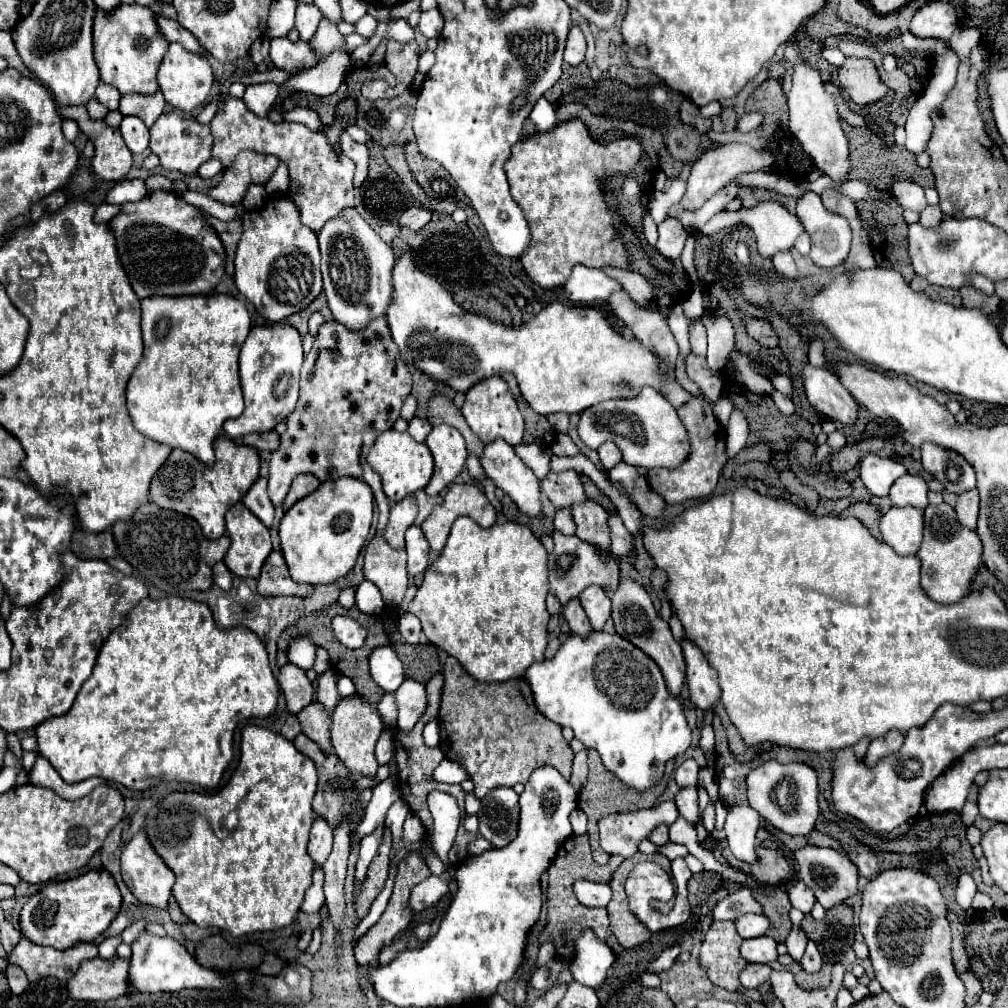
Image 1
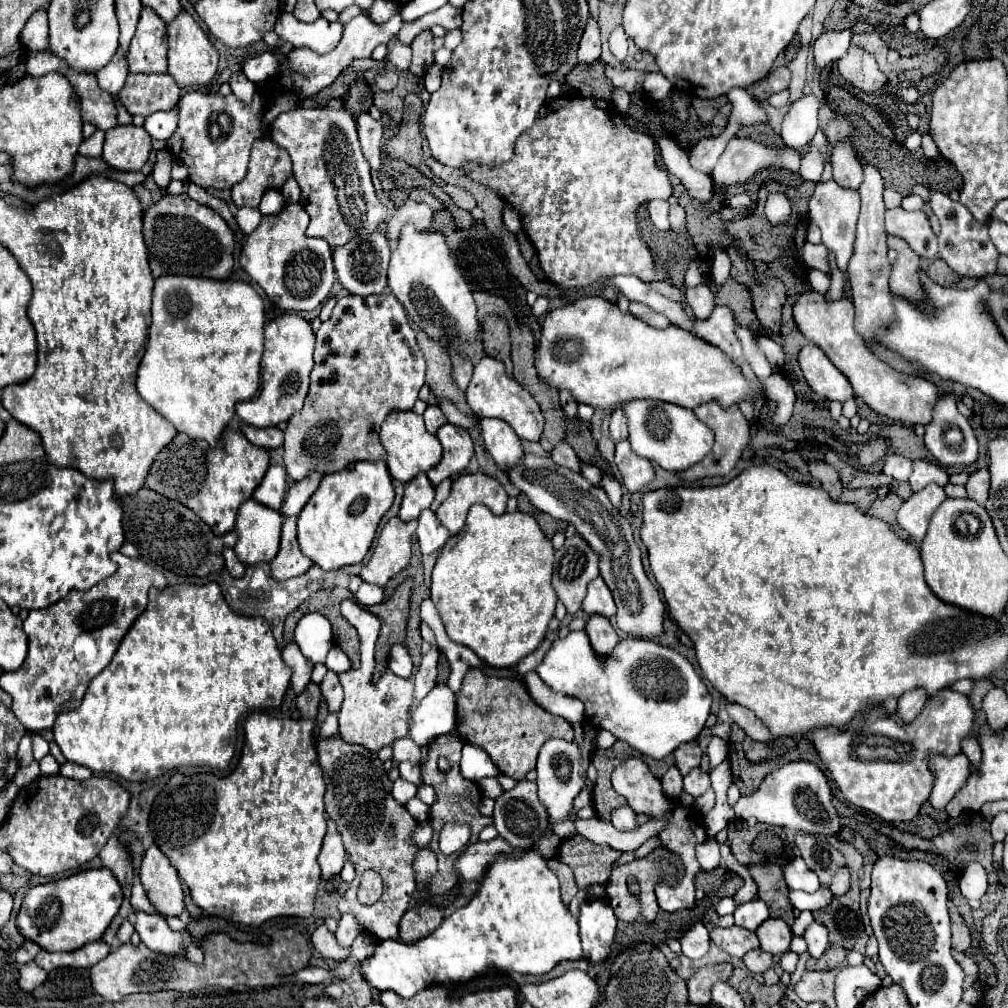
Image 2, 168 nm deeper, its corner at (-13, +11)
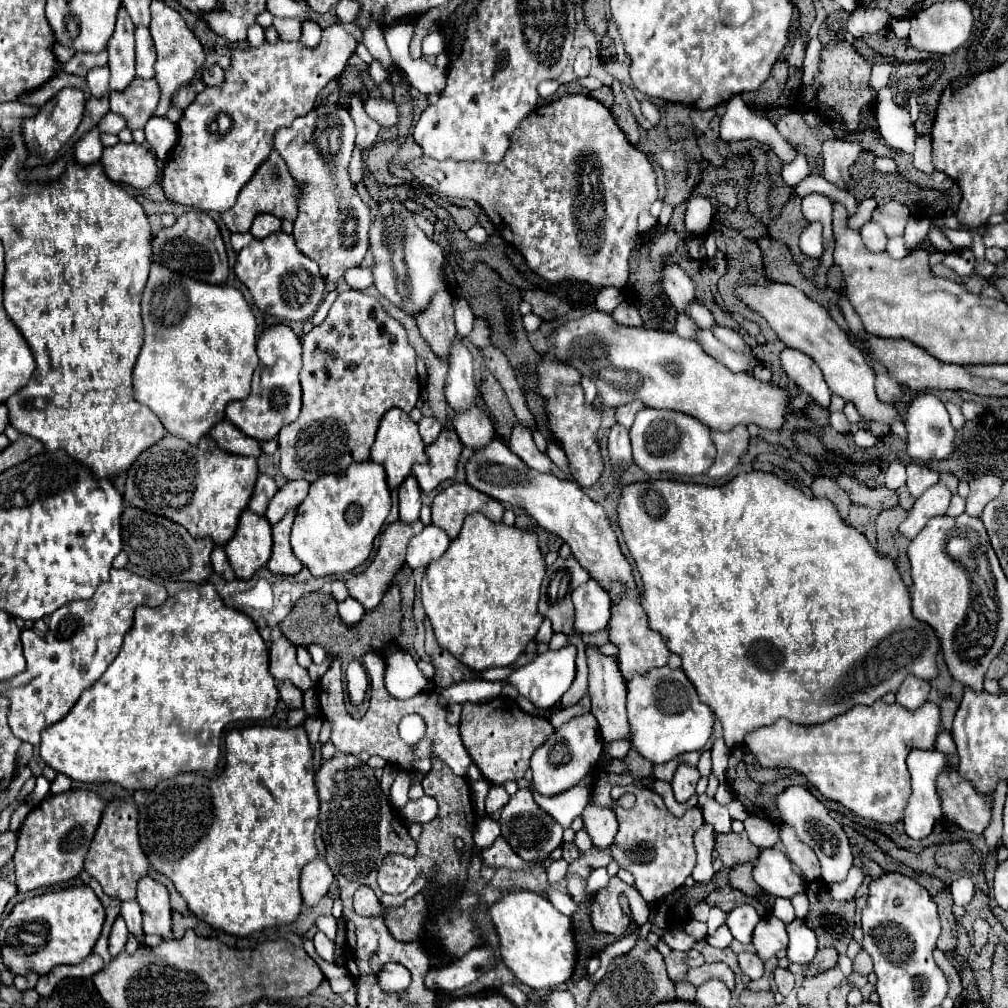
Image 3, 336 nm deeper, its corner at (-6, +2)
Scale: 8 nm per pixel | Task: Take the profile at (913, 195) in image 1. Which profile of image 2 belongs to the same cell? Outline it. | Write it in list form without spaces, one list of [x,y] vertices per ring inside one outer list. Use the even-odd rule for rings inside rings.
[[[931,190],[931,200],[929,200],[935,216],[939,218],[941,224],[941,234],[939,234],[939,252],[941,258],[961,276],[987,276],[993,274],[997,270],[997,250],[993,246],[993,242],[989,240],[989,232],[987,232],[987,224],[977,222],[969,210],[965,210],[965,206],[961,206],[961,202],[953,202],[949,196]]]

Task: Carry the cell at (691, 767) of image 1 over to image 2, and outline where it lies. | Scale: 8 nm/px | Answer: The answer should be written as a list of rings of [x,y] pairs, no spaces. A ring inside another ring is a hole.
[[[685,742],[673,752],[673,756],[675,756],[675,766],[679,768],[681,776],[685,776],[685,774],[689,774],[691,768],[699,766],[703,752],[697,742]]]

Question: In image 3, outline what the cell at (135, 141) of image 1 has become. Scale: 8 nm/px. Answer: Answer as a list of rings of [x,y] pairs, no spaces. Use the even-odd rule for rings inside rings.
[[[152,117],[146,123],[144,133],[146,133],[148,145],[152,147],[152,151],[160,159],[166,159],[170,155],[172,147],[176,145],[176,141],[178,141],[176,125],[172,121],[168,121],[166,117]]]

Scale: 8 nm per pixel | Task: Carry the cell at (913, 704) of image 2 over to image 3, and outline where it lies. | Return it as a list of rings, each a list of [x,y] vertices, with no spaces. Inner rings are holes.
[[[908,675],[902,687],[896,691],[896,703],[910,711],[916,711],[928,701],[928,695],[930,695],[930,683],[914,675]]]

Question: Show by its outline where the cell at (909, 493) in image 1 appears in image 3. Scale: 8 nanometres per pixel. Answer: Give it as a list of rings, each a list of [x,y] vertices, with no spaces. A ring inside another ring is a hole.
[[[908,465],[906,471],[908,471],[906,487],[914,497],[920,497],[930,485],[936,485],[938,479],[940,479],[936,471],[932,471],[928,467],[922,467],[922,465]]]

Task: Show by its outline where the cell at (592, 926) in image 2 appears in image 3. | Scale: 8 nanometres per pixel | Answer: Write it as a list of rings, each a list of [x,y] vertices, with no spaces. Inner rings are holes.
[[[550,887],[548,889],[548,895],[546,895],[550,901],[552,901],[552,905],[562,913],[562,915],[566,915],[566,917],[572,917],[574,913],[576,913],[576,909],[578,909],[578,903],[570,897],[570,895],[566,895],[566,893],[560,893],[558,889],[554,889],[554,887]]]

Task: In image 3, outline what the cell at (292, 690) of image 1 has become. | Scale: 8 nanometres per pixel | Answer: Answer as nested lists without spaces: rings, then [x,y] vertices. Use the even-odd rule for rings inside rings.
[[[284,637],[270,645],[270,673],[276,681],[290,681],[302,691],[312,687],[308,671],[296,663],[296,645]]]

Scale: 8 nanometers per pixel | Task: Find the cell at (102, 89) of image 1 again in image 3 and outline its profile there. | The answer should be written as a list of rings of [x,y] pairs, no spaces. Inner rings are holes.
[[[108,65],[90,69],[88,75],[86,75],[86,81],[88,81],[92,97],[100,99],[102,95],[110,93],[110,69],[108,69]]]

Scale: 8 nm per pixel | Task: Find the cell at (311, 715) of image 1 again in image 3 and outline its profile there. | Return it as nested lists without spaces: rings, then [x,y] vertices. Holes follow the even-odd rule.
[[[278,683],[278,691],[282,701],[288,705],[288,709],[300,709],[302,707],[302,691],[294,687],[292,683]]]

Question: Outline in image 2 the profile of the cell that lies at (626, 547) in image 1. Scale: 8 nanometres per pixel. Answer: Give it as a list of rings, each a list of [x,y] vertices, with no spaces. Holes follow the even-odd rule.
[[[601,474],[601,488],[607,492],[609,500],[613,502],[613,506],[621,504],[621,484],[611,476],[611,474]]]

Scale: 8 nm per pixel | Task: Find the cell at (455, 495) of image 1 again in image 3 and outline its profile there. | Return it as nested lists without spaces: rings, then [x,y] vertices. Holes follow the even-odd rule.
[[[454,483],[434,497],[432,523],[436,527],[444,529],[450,539],[454,539],[460,533],[464,517],[474,511],[478,511],[478,513],[490,517],[494,523],[498,523],[498,521],[502,521],[504,507],[500,505],[500,501],[492,499],[490,495],[486,495],[482,491],[476,491],[474,487],[470,487],[466,483]]]

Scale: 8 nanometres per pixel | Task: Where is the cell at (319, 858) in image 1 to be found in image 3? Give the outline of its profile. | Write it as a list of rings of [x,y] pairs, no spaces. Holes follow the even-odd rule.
[[[316,835],[316,847],[318,847],[318,857],[312,863],[308,863],[300,875],[300,889],[302,889],[304,905],[316,905],[328,893],[334,881],[334,875],[326,863],[324,841],[320,835]]]

